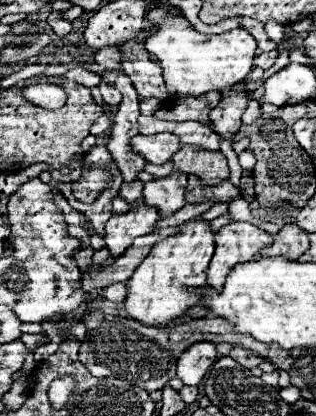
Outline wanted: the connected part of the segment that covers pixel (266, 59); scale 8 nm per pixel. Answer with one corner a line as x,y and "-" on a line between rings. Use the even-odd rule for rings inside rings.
269,51
269,53
261,53
261,55
257,55
255,57
255,67
261,67
261,69
269,69
273,63
275,63
275,59
277,59
277,51

